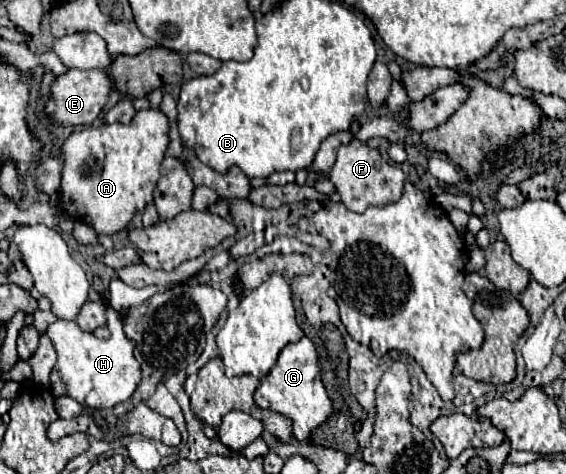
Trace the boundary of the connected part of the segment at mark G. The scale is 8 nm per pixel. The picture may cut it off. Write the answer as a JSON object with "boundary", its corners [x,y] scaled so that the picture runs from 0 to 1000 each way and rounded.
{"boundary":[[[534,711],[523,724],[509,724],[495,741],[488,770],[477,778],[477,787],[463,800],[463,812],[452,821],[449,846],[456,859],[481,863],[512,880],[519,901],[519,922],[527,930],[544,926],[548,914],[580,884],[580,876],[587,871],[587,850],[569,812],[558,732],[544,711]]]}

